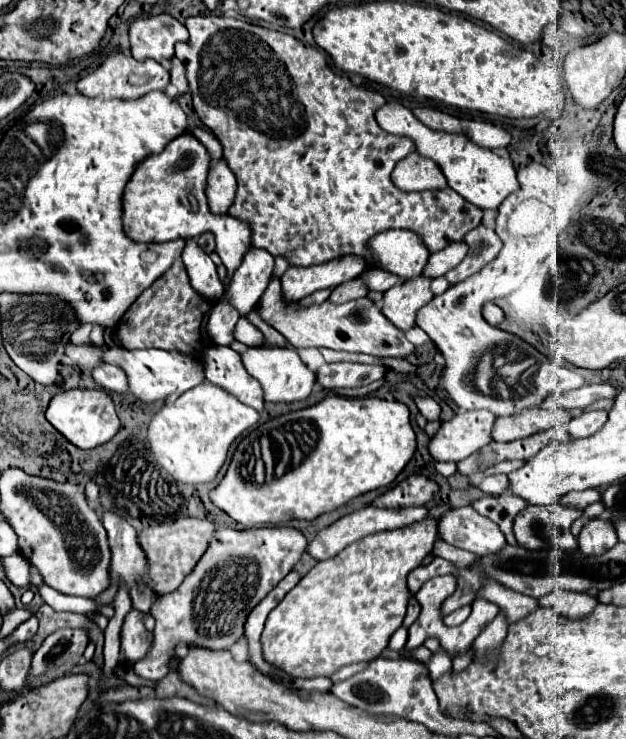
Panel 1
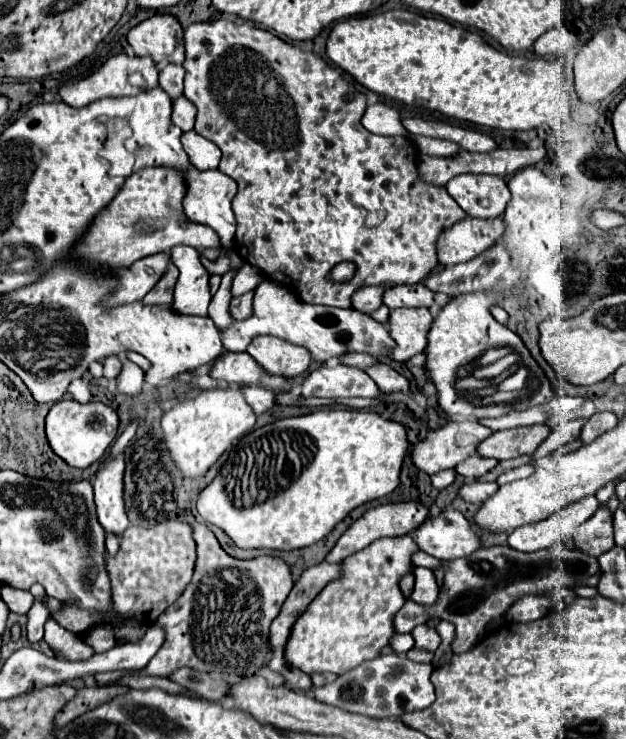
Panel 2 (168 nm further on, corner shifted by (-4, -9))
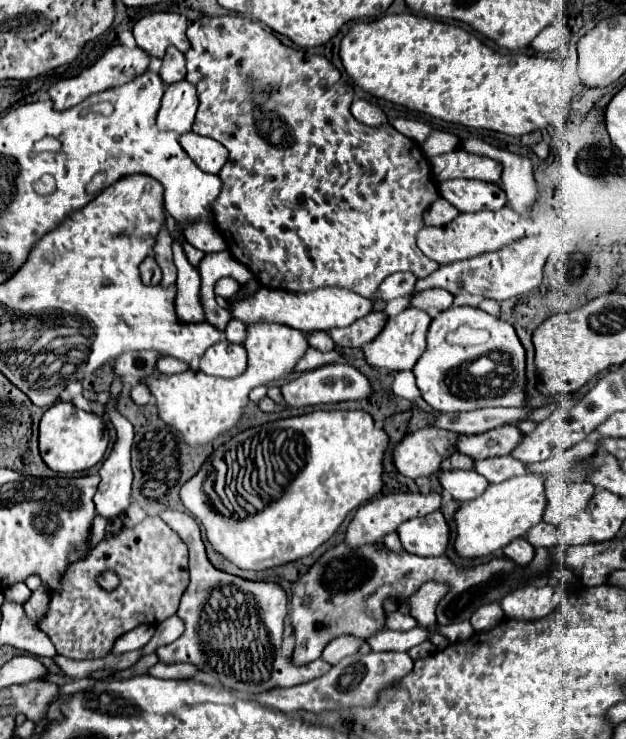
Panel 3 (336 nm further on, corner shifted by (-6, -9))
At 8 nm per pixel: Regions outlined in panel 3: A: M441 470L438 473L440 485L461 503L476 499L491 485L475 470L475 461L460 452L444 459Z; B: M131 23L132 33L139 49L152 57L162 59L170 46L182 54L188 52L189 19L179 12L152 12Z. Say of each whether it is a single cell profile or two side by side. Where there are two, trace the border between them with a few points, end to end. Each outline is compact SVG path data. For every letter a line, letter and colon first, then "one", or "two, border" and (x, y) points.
A: two, border (474, 470), (453, 468), (442, 471)
B: one

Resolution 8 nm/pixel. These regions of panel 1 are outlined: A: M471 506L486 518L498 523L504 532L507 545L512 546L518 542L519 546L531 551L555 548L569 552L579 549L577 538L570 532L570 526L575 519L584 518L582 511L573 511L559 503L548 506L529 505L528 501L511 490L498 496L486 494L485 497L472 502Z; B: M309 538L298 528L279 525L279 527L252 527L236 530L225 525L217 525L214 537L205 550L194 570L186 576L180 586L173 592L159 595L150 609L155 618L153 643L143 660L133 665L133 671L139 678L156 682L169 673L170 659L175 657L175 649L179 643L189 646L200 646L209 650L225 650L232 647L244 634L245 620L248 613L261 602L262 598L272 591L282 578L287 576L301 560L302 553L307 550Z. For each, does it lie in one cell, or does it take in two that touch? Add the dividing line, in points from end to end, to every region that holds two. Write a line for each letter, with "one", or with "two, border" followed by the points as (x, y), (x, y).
A: two, border (528, 506), (525, 506), (513, 518), (512, 532), (516, 541)
B: one

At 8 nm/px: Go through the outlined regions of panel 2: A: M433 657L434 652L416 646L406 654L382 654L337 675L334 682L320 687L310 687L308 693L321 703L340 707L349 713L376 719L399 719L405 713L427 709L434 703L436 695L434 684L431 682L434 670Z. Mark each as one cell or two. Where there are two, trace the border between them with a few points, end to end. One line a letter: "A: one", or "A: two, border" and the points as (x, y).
A: two, border (404, 656), (415, 662), (432, 664)

